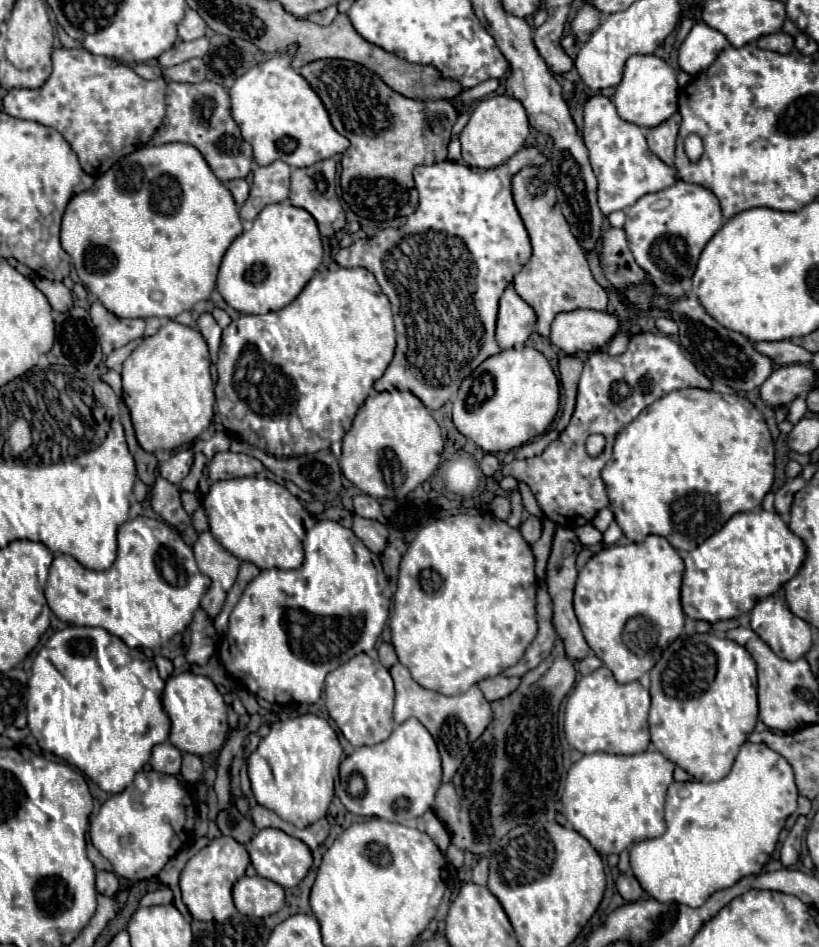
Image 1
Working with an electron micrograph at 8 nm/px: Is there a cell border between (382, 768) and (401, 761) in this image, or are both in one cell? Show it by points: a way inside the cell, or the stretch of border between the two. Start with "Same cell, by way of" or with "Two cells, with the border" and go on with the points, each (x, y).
Same cell, by way of (392, 762)

